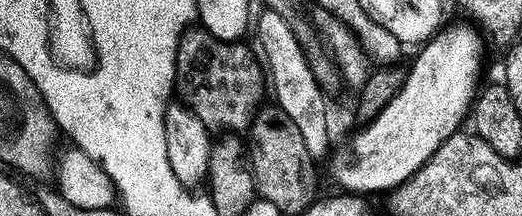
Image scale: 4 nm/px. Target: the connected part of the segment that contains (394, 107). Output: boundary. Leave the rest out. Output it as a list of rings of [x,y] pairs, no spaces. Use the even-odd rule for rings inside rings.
[[[467,24],[440,27],[418,49],[411,68],[406,69],[404,85],[392,101],[373,121],[358,129],[360,132],[351,140],[351,152],[343,148],[332,158],[331,176],[343,187],[340,189],[351,194],[390,193],[408,180],[451,135],[460,131],[459,123],[476,99],[479,67],[483,64],[480,33]]]

